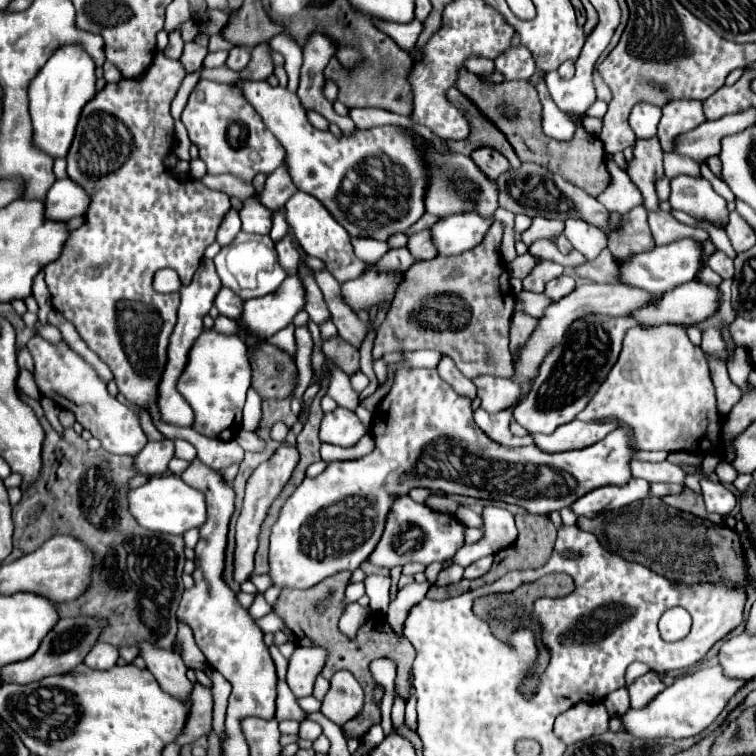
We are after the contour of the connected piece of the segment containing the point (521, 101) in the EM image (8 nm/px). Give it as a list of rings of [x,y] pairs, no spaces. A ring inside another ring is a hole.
[[[460,71],[460,77],[456,81],[456,87],[474,101],[474,105],[490,121],[494,121],[500,131],[508,137],[516,153],[524,163],[540,163],[542,167],[548,167],[550,171],[562,175],[572,185],[584,189],[586,193],[598,197],[612,181],[608,167],[606,167],[606,153],[604,143],[600,143],[598,137],[584,131],[584,127],[578,127],[576,135],[570,141],[556,141],[542,133],[540,119],[542,119],[542,105],[536,95],[536,89],[528,85],[528,81],[502,81],[492,83],[488,79],[482,79],[476,73]],[[500,107],[514,107],[514,117],[506,117],[500,113]]]

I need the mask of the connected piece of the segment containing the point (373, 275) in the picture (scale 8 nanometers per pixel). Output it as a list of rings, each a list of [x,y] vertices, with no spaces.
[[[368,265],[360,279],[342,285],[342,295],[352,311],[374,311],[382,299],[394,297],[400,283],[402,273],[376,273],[372,265]]]

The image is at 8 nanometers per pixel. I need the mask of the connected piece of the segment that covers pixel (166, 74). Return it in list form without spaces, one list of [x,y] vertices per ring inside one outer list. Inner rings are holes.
[[[158,51],[142,79],[122,79],[118,83],[108,83],[82,109],[72,147],[66,155],[66,171],[68,177],[88,193],[90,205],[84,213],[84,223],[78,229],[70,231],[60,259],[48,263],[44,267],[44,273],[52,307],[78,329],[86,345],[112,369],[120,393],[128,401],[144,407],[152,415],[154,425],[168,439],[180,437],[190,441],[196,447],[200,461],[222,473],[232,463],[240,463],[244,459],[244,449],[234,439],[220,443],[196,433],[192,427],[174,427],[162,423],[154,403],[156,387],[166,365],[168,337],[176,325],[180,293],[162,295],[154,291],[152,277],[158,269],[172,267],[178,271],[180,283],[188,285],[202,261],[204,249],[214,243],[216,229],[224,213],[230,209],[230,197],[226,193],[212,191],[198,179],[186,177],[184,181],[172,175],[172,171],[168,171],[168,167],[164,165],[164,157],[172,151],[174,143],[174,119],[170,115],[170,103],[184,75],[184,65],[178,59],[170,59],[162,51]]]

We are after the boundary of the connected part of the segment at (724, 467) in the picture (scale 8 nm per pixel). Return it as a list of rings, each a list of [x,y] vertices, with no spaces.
[[[721,461],[718,464],[715,472],[718,475],[719,481],[723,484],[733,483],[738,476],[738,473],[733,466],[725,461]]]

